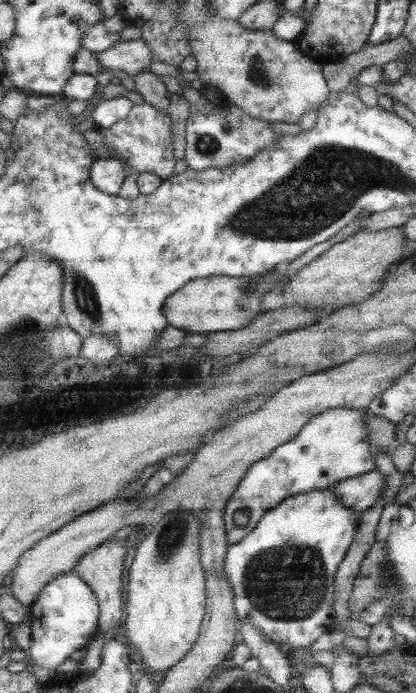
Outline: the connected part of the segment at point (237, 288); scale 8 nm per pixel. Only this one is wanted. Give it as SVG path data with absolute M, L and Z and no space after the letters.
M286 265L249 277L213 276L207 279L196 279L168 299L165 308L166 316L172 327L190 333L198 332L206 335L242 330L250 326L262 312L266 312L262 310L264 295L268 296L270 291L274 294L283 292L290 281L292 276L286 276Z

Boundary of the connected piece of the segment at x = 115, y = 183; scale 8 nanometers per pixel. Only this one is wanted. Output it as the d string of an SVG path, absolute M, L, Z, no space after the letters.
M98 158L92 166L92 181L104 192L119 195L127 178L128 168L123 159Z

